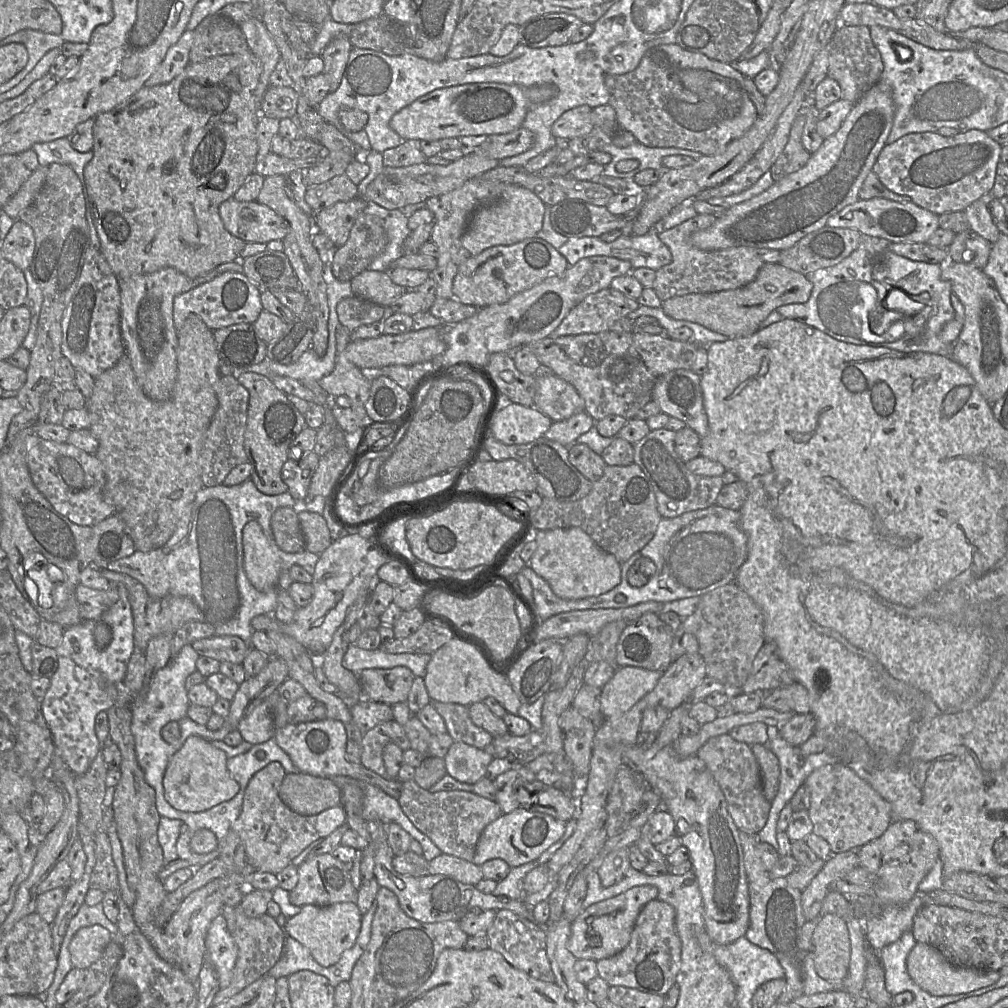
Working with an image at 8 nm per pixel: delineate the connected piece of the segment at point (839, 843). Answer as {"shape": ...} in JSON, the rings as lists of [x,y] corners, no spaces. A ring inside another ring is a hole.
{"shape":[[[836,763],[814,770],[804,783],[810,791],[813,832],[824,838],[833,854],[846,852],[880,837],[892,822],[891,806],[852,769]]]}

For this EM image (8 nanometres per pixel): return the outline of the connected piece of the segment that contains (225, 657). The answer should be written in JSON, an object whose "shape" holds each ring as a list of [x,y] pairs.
{"shape":[[[216,636],[194,641],[191,646],[201,656],[218,660],[242,664],[250,644],[246,644],[237,636]]]}

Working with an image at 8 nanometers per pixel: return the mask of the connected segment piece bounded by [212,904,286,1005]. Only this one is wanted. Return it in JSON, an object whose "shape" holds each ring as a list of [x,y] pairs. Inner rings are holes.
{"shape":[[[240,904],[235,907],[236,927],[232,937],[238,948],[238,956],[233,969],[230,984],[219,989],[215,994],[212,1005],[218,1005],[234,996],[260,977],[268,974],[269,970],[280,959],[285,944],[286,933],[276,919],[267,913],[259,917],[248,917]]]}

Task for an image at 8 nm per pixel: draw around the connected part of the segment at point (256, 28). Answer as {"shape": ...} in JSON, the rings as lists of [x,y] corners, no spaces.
{"shape":[[[258,16],[250,17],[238,25],[246,37],[249,50],[260,62],[261,74],[255,89],[256,102],[260,107],[264,94],[271,86],[270,76],[281,59],[280,52],[272,36]]]}

